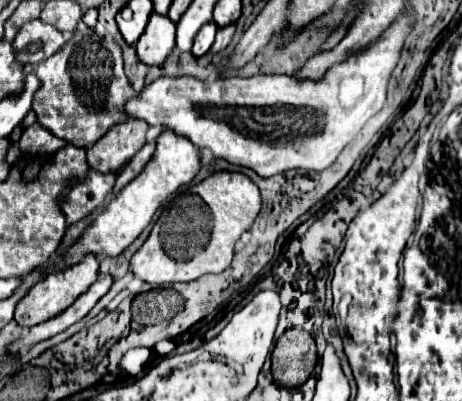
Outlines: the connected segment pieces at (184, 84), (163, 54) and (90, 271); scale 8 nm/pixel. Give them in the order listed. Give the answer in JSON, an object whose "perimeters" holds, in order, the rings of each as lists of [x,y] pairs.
{"perimeters":[[[[410,5],[394,19],[394,23],[368,47],[352,53],[346,61],[332,65],[318,81],[296,79],[288,75],[256,75],[256,77],[230,77],[230,79],[194,79],[194,77],[158,77],[138,97],[126,103],[130,117],[142,119],[148,125],[164,125],[178,135],[188,137],[194,145],[212,151],[216,157],[232,165],[254,169],[262,177],[272,177],[290,169],[322,171],[330,167],[340,151],[358,135],[370,117],[374,117],[386,103],[386,89],[406,37],[414,27],[414,9]]],[[[150,15],[146,31],[136,43],[136,57],[146,67],[160,67],[176,45],[176,25],[168,17]]],[[[86,255],[80,263],[72,265],[68,271],[56,271],[46,275],[46,279],[38,281],[16,305],[16,315],[14,321],[22,327],[34,327],[58,313],[62,313],[66,307],[70,307],[78,295],[82,295],[84,291],[88,291],[88,287],[100,277],[100,263],[96,255]]]]}

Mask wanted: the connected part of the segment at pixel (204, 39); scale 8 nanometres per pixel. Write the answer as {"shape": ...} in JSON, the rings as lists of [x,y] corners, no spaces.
{"shape":[[[214,21],[206,23],[194,37],[194,45],[192,45],[192,55],[200,57],[204,53],[210,51],[212,43],[214,43],[214,37],[216,37],[216,31],[218,31],[218,25]]]}

